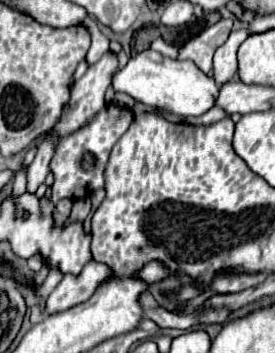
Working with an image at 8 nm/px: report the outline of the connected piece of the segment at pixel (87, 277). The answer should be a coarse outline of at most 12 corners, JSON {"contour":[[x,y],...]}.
{"contour":[[101,262],[79,276],[63,276],[45,302],[47,314],[65,312],[89,300],[111,276]]}

